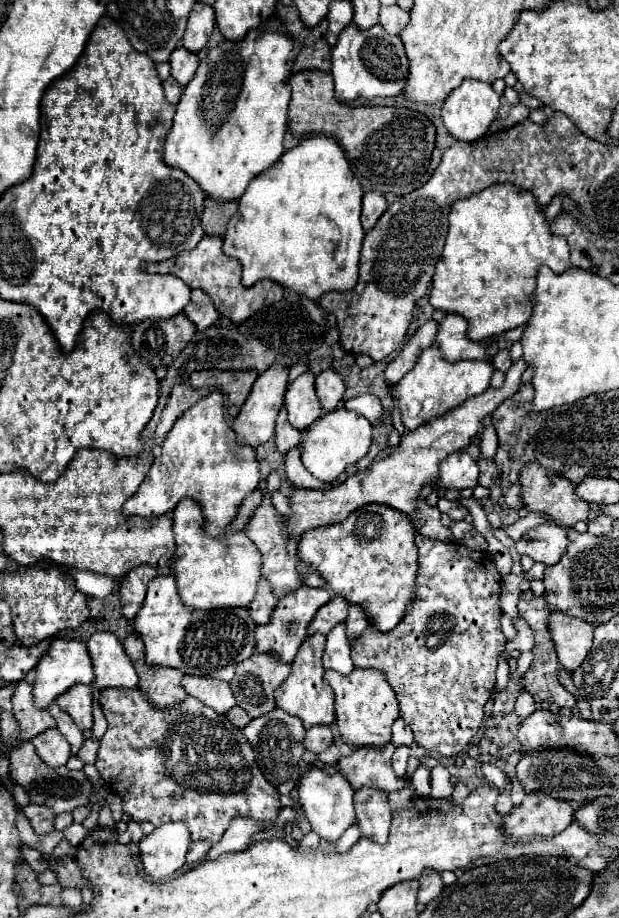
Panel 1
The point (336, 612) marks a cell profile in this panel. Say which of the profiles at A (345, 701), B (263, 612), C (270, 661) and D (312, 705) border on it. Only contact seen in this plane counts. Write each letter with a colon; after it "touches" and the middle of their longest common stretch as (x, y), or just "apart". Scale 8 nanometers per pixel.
A: apart
B: apart
C: apart
D: touches (319, 632)

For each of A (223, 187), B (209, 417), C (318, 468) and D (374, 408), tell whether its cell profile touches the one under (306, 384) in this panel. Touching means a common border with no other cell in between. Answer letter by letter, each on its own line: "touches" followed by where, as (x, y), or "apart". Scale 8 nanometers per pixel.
A: apart
B: apart
C: touches (313, 421)
D: apart

